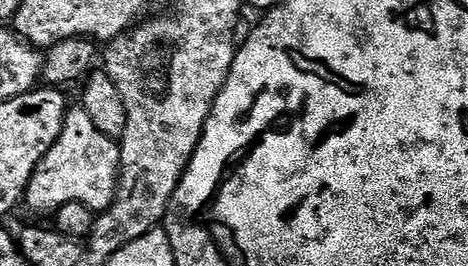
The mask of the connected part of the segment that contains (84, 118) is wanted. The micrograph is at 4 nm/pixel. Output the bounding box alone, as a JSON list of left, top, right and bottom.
[24,107,121,214]

